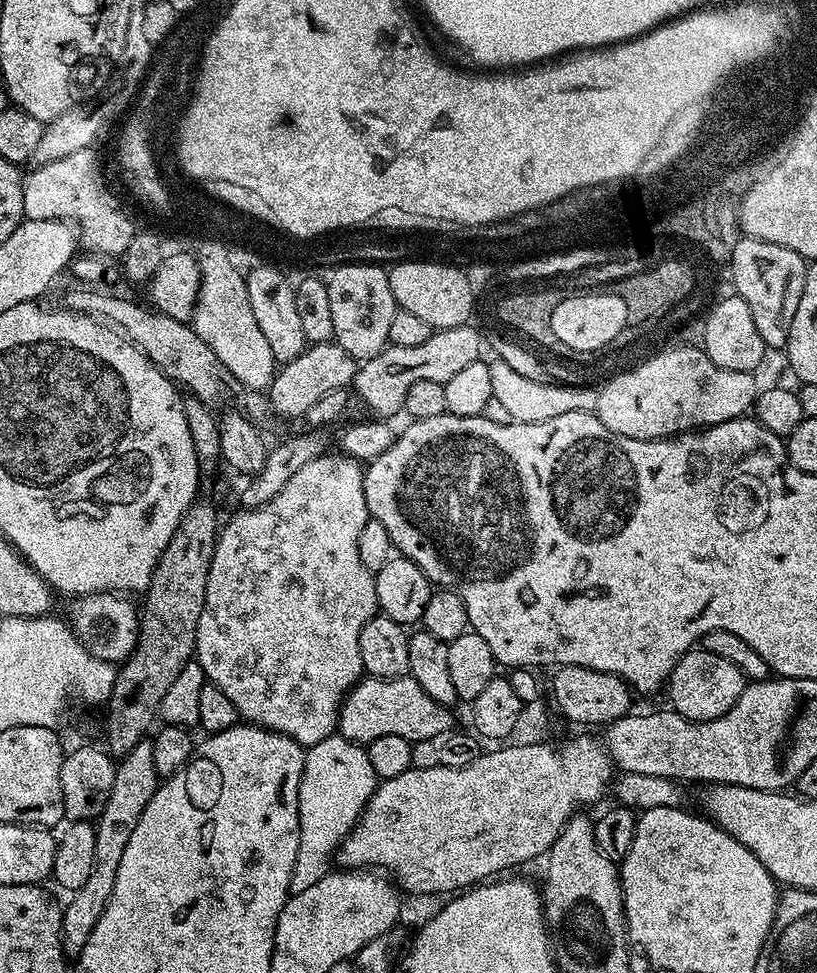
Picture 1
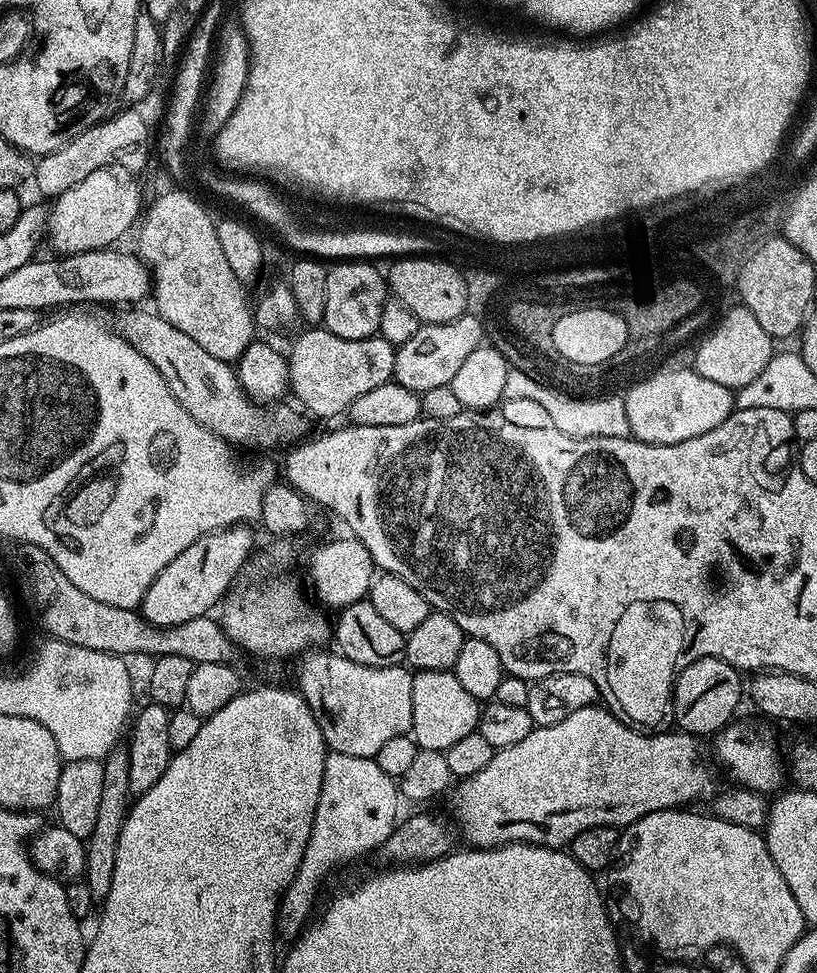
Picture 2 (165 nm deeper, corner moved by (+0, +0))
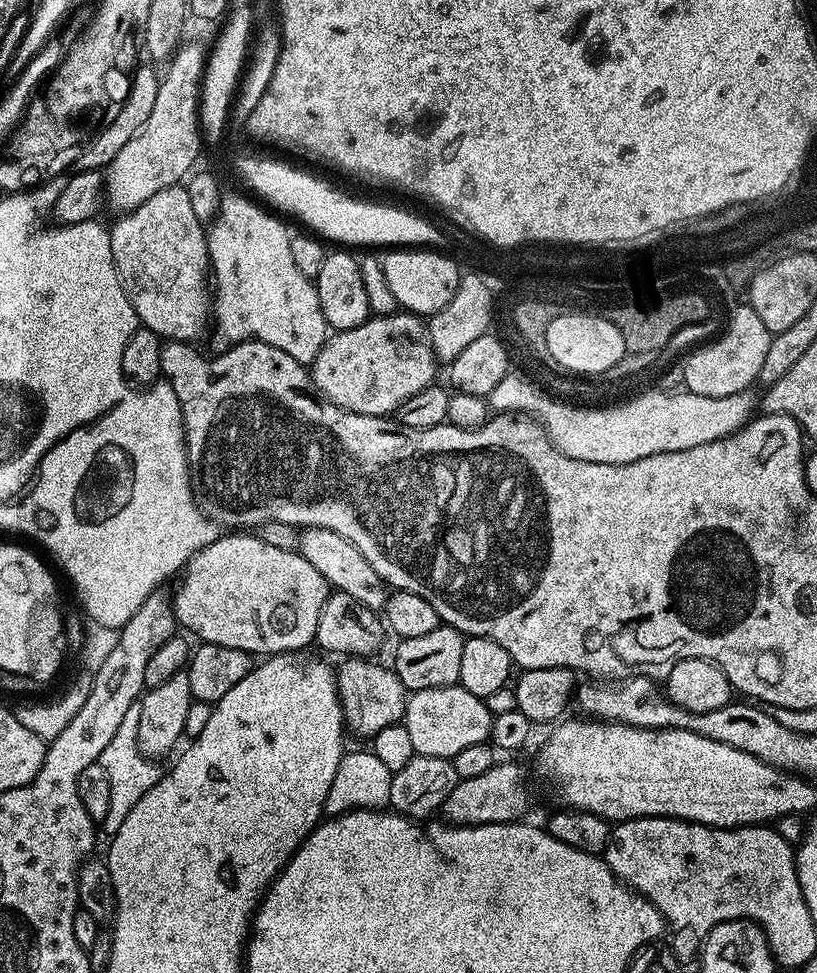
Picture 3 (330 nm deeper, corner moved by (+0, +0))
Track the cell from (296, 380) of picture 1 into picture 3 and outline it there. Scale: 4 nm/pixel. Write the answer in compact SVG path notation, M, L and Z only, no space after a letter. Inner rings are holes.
M397 310L391 312L388 316L372 316L366 322L362 322L362 326L354 326L354 330L346 330L345 332L329 335L328 339L324 341L322 350L316 356L316 361L310 366L310 384L327 403L350 410L354 414L366 414L367 416L383 416L388 418L395 413L398 406L402 406L402 402L406 402L406 398L414 398L414 394L433 387L435 380L432 379L436 376L436 368L438 369L438 361L432 352L431 346L428 345L425 321L413 313Z

